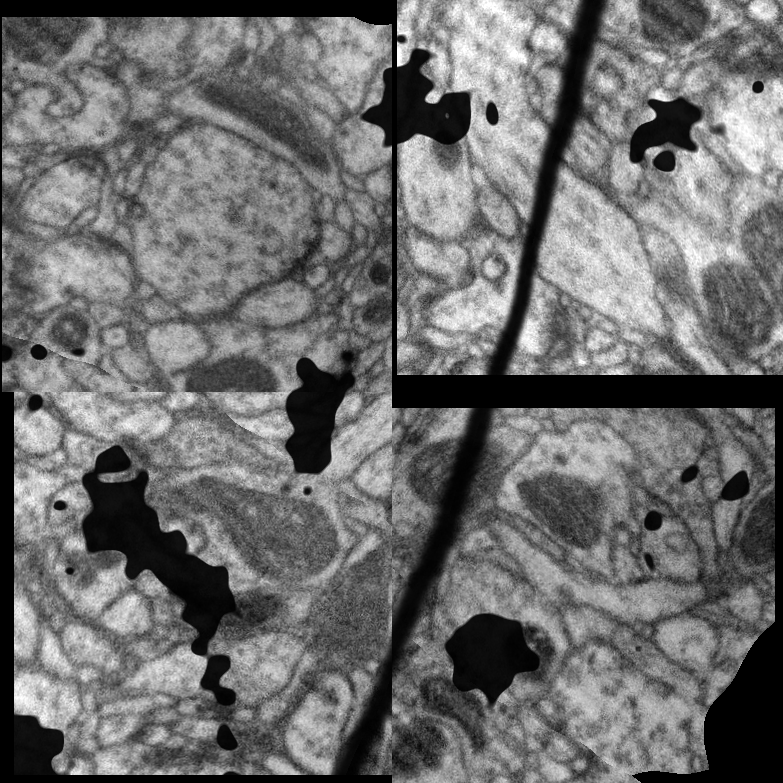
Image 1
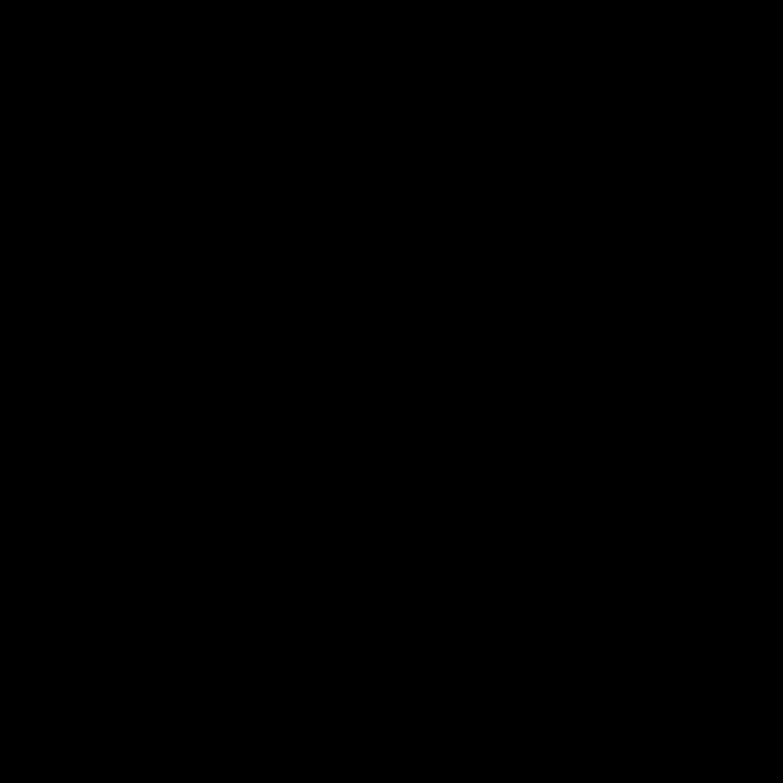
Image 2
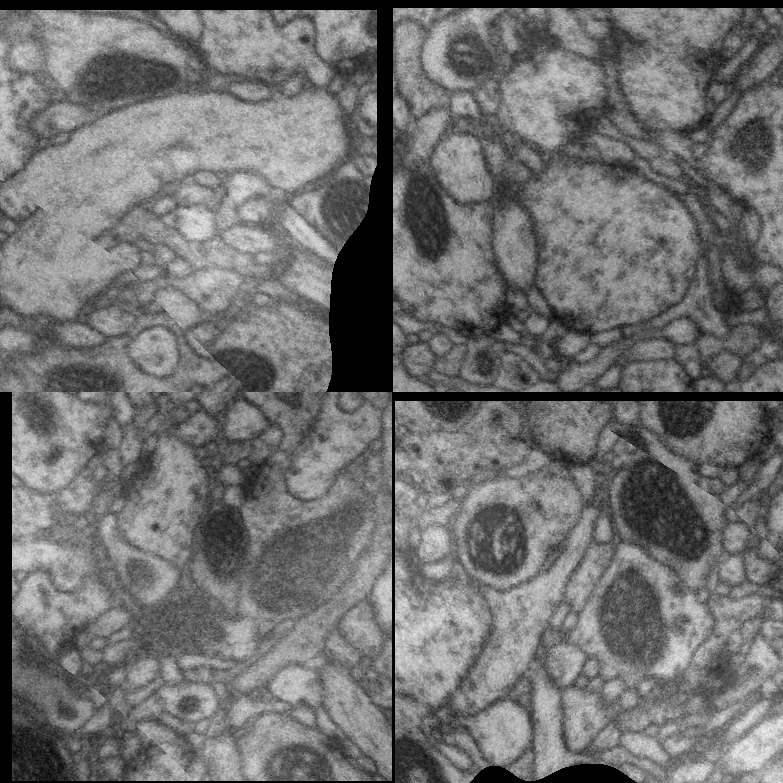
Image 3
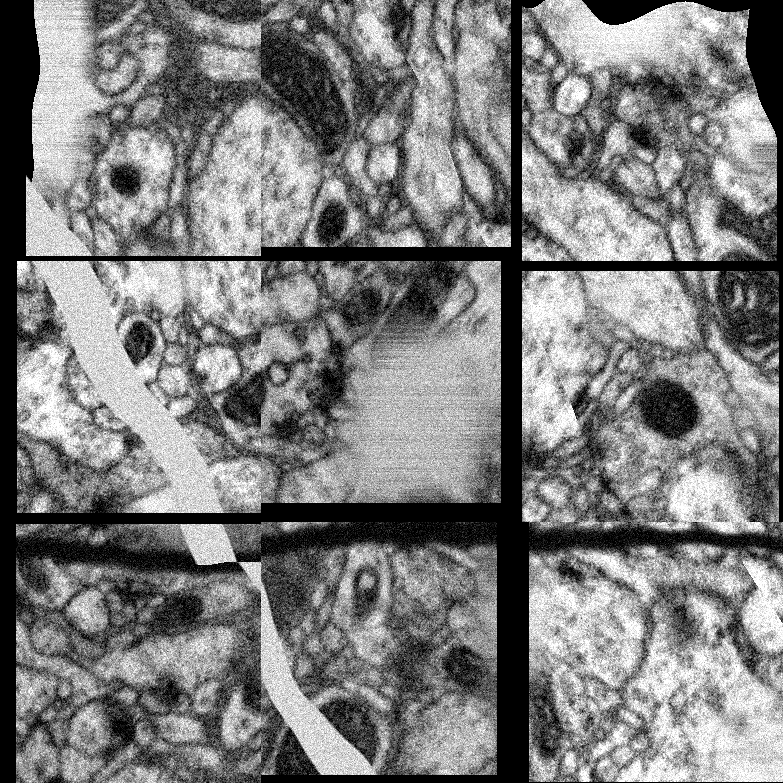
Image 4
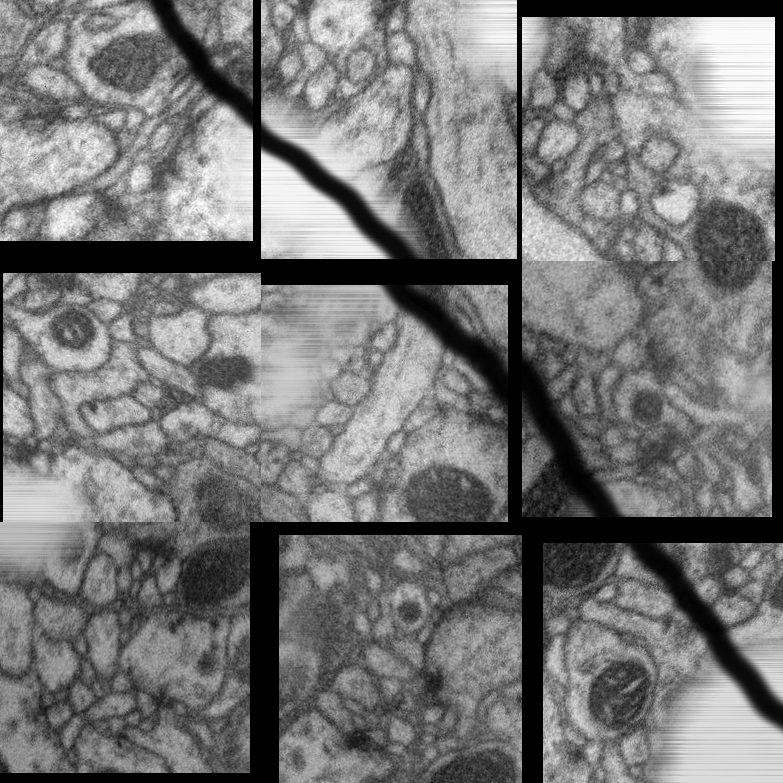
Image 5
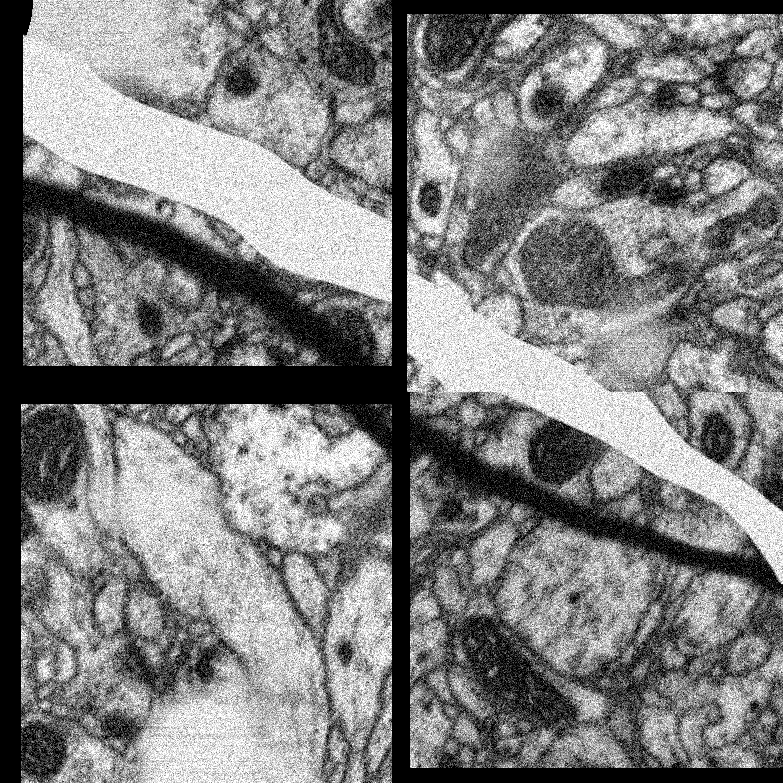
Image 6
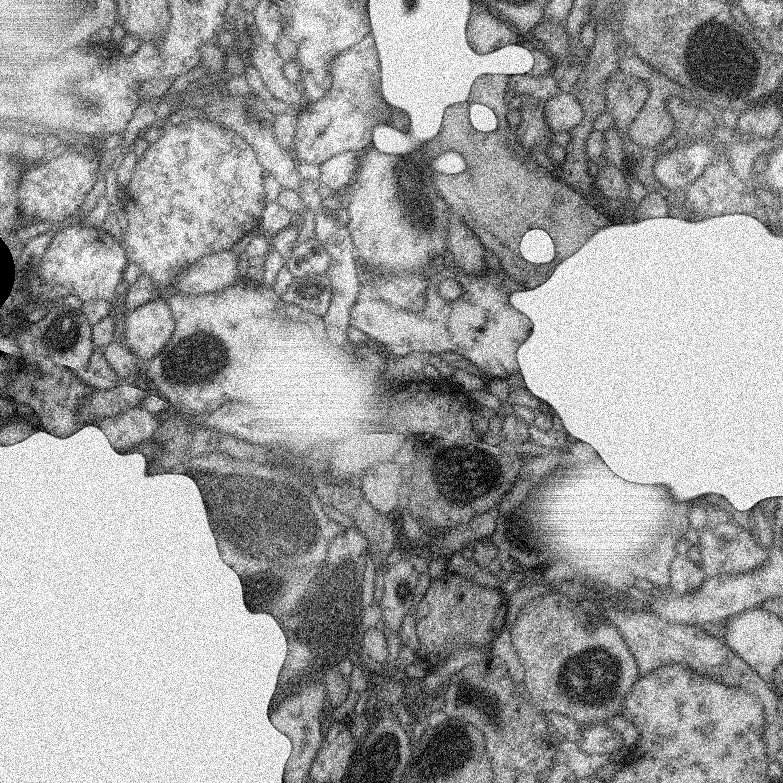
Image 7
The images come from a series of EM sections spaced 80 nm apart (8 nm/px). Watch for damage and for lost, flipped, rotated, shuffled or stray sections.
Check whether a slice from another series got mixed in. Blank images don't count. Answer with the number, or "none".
none

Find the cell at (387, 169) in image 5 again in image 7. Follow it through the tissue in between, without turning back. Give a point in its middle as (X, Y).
(337, 172)

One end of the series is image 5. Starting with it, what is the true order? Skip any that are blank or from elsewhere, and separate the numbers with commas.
5, 3, 7, 1, 6, 4

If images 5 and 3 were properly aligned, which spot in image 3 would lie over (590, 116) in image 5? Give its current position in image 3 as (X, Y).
(214, 251)

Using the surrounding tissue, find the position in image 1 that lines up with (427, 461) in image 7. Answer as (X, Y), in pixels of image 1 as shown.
(407, 463)

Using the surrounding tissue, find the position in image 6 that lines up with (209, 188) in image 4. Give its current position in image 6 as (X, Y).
(647, 597)

